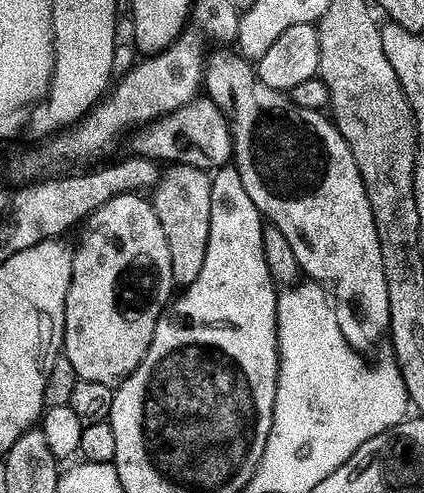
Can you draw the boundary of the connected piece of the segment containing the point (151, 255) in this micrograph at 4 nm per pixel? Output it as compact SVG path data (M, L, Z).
M136 192L120 193L103 202L88 215L81 229L81 241L77 248L72 249L73 269L65 303L63 355L67 362L71 362L78 380L116 386L133 373L139 362L143 362L143 354L147 354L147 346L151 346L157 320L174 295L171 250L152 203Z

